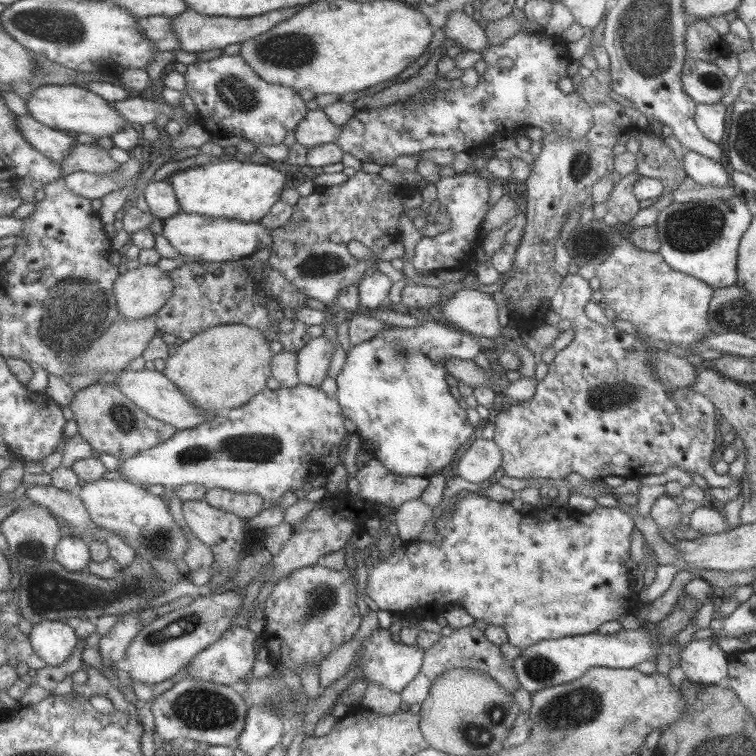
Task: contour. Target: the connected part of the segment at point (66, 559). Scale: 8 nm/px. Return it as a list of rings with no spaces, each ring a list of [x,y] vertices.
[[[65,534],[57,545],[56,560],[73,572],[89,567],[92,560],[88,541],[81,536]]]

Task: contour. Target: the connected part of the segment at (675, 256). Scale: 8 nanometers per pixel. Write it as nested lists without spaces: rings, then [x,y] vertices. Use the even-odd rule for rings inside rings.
[[[738,195],[725,200],[716,198],[715,200],[701,200],[699,202],[671,201],[657,213],[653,224],[659,241],[658,253],[663,262],[677,272],[688,274],[708,284],[712,289],[735,285],[739,241],[753,218],[745,203],[746,198],[744,195]]]

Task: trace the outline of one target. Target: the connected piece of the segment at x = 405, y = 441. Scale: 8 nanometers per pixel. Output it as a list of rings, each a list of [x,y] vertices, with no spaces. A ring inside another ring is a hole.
[[[429,320],[419,322],[411,328],[390,327],[347,350],[344,367],[336,378],[336,399],[356,426],[355,432],[361,441],[360,448],[370,458],[379,460],[385,468],[401,476],[431,478],[437,474],[446,475],[455,451],[467,442],[474,427],[467,421],[465,409],[457,405],[448,391],[443,362],[449,358],[473,360],[479,352],[484,352],[481,344],[473,337],[451,325]]]

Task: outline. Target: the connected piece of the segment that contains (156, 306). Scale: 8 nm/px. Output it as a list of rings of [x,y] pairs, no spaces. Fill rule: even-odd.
[[[139,265],[115,281],[116,306],[127,320],[157,315],[173,296],[175,283],[167,271],[157,265]]]

